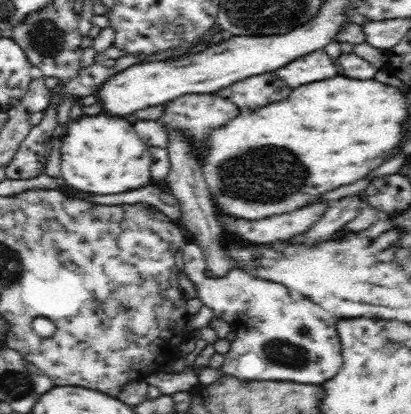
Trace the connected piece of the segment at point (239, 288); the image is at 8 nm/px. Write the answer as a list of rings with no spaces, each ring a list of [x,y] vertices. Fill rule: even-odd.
[[[186,244],[182,252],[184,266],[180,273],[194,284],[203,304],[236,332],[236,339],[224,355],[222,366],[213,372],[200,373],[199,385],[210,385],[217,376],[322,384],[338,374],[342,354],[336,320],[330,320],[318,304],[300,293],[288,291],[282,284],[255,277],[240,268],[230,269],[223,277],[208,277],[202,248]]]

